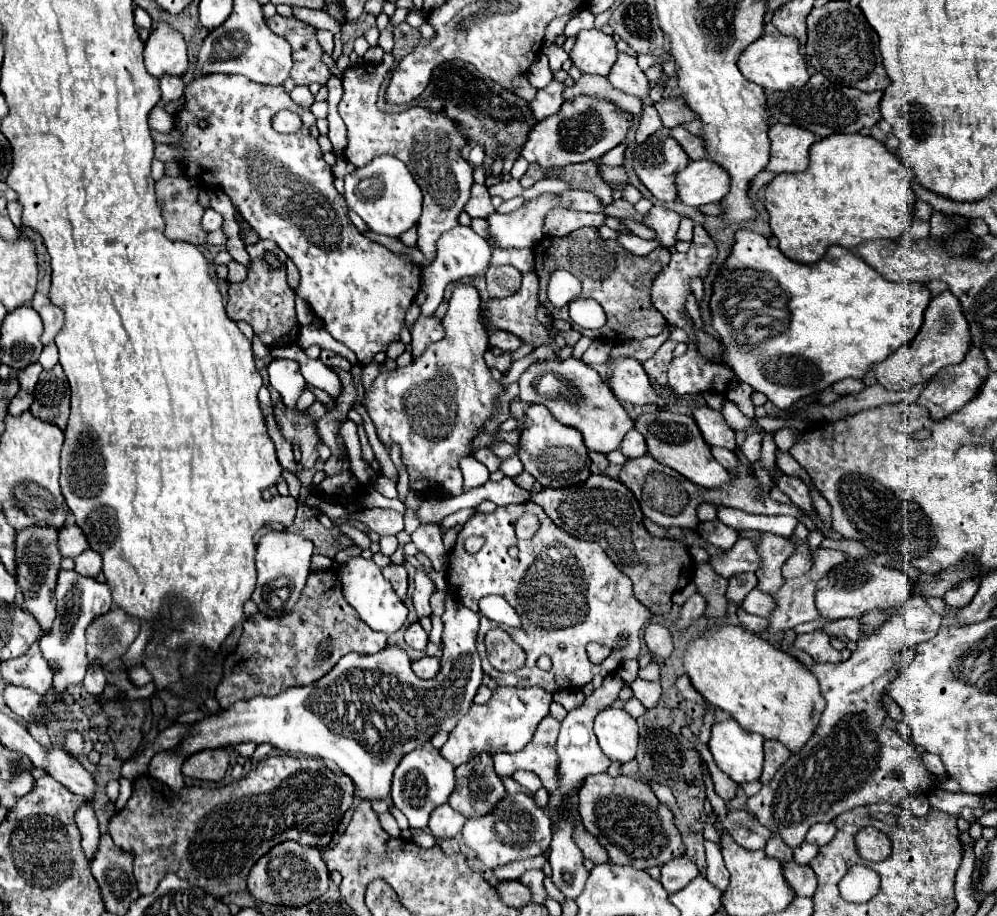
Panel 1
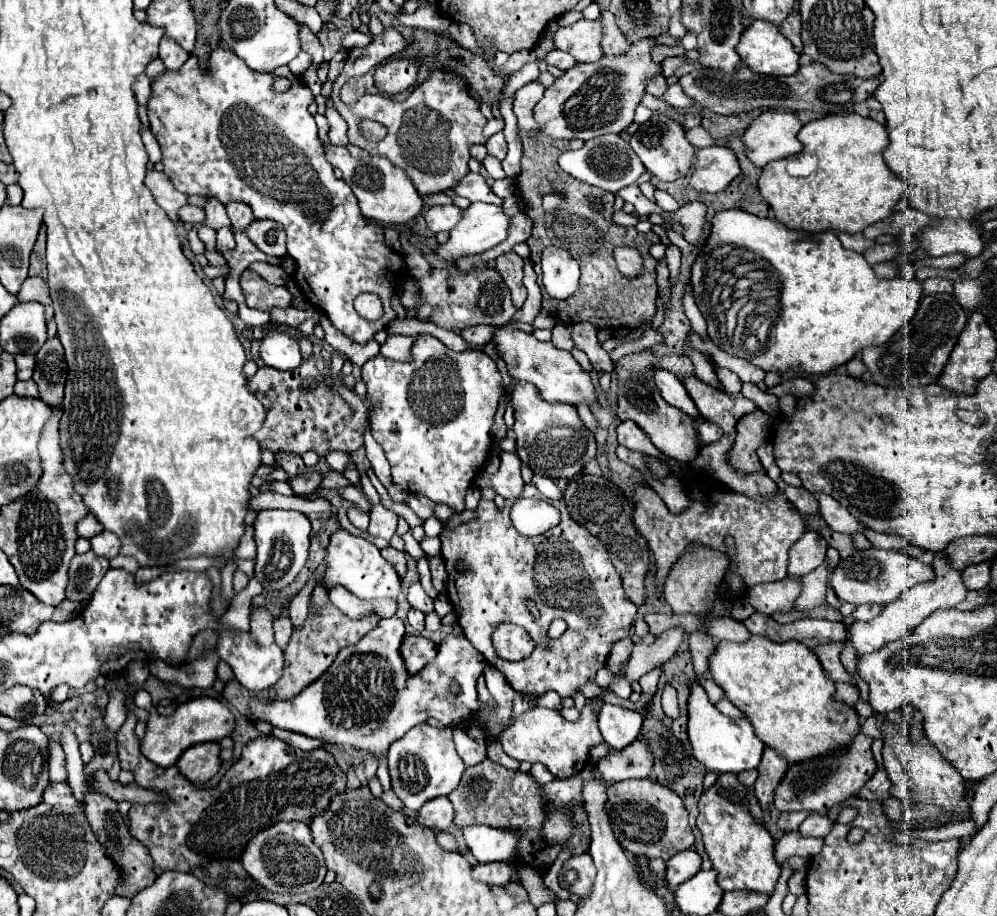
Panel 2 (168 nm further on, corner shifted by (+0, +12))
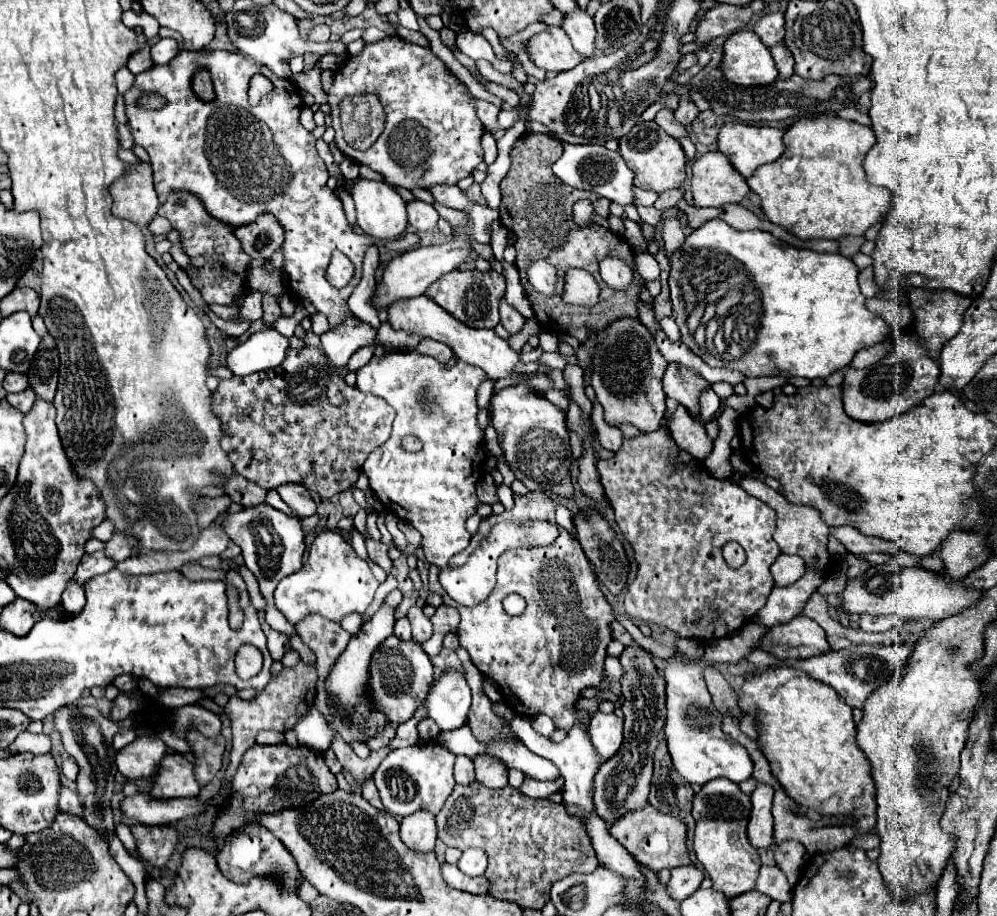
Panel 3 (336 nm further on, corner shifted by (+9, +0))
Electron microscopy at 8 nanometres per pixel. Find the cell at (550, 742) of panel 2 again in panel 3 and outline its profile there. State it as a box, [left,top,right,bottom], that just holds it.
[522,779,564,799]

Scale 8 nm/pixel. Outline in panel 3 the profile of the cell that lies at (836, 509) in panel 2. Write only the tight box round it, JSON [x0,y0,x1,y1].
[832,527,900,555]

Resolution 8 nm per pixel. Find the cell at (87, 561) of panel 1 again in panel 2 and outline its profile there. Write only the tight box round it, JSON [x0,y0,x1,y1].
[91,533,119,559]

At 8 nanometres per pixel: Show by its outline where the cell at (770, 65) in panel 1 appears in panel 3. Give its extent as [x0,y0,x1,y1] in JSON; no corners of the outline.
[720,31,778,87]

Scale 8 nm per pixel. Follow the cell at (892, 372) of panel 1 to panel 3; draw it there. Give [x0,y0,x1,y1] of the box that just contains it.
[844,337,940,423]

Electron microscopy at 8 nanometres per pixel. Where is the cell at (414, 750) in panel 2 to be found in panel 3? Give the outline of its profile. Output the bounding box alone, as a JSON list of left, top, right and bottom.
[374,741,456,817]

